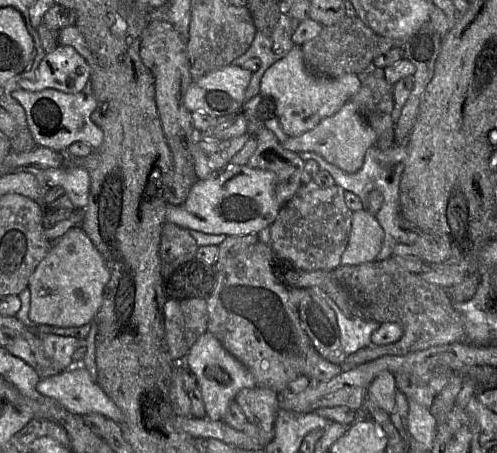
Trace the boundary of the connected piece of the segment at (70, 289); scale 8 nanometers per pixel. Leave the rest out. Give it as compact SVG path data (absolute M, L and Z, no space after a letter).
M82 227L70 228L52 242L49 253L30 277L30 321L56 327L79 327L91 323L101 308L110 277L103 256Z

